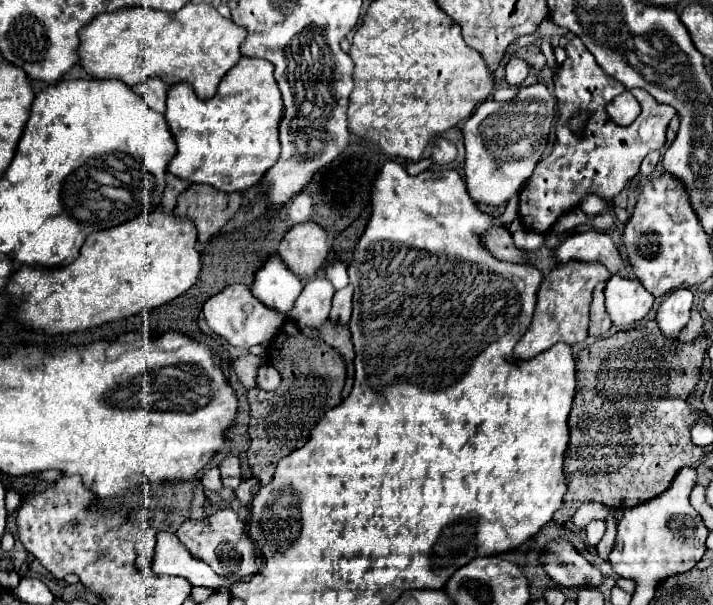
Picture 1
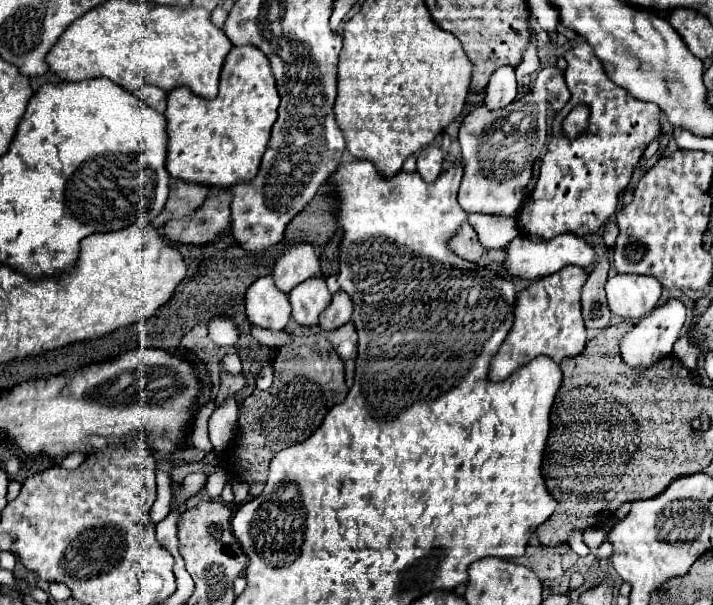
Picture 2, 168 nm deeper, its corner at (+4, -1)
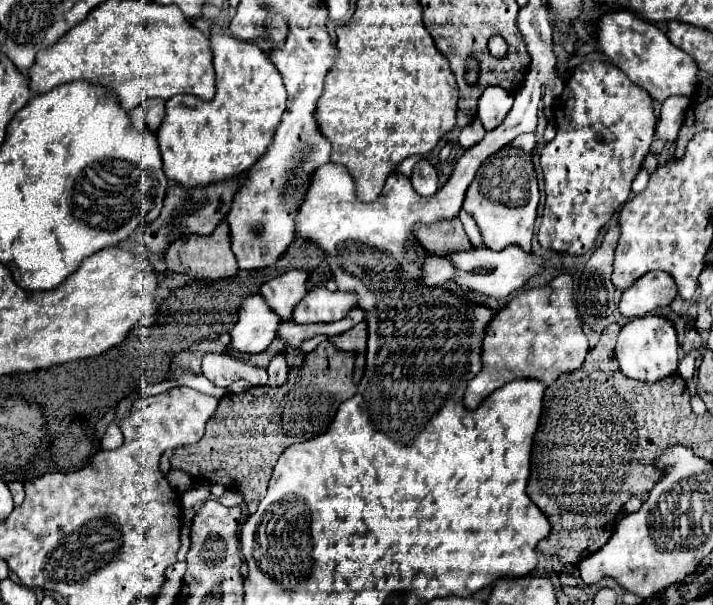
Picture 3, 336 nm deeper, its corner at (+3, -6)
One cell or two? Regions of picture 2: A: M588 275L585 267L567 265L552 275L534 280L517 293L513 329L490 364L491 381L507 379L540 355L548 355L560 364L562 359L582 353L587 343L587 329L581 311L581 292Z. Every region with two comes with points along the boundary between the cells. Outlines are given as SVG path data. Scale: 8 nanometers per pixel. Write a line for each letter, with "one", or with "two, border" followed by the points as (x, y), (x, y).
A: one

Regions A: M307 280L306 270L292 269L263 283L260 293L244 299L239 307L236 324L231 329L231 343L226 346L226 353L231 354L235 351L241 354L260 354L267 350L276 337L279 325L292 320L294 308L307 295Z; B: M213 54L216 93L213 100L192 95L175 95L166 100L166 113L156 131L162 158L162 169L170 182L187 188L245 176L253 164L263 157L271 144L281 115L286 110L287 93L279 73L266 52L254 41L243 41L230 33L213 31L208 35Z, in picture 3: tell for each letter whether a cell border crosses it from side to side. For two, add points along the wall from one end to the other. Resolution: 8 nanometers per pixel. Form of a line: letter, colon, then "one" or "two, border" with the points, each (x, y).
A: two, border (260, 292), (266, 305), (278, 317), (281, 323)
B: one

